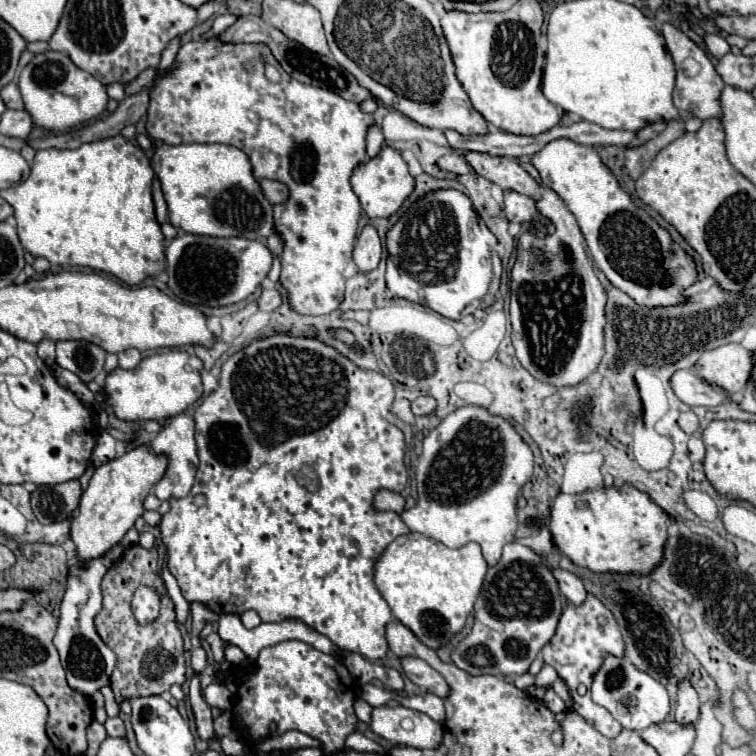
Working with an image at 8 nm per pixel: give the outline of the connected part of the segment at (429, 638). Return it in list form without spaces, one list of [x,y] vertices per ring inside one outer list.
[[[408,532],[390,542],[374,564],[374,584],[388,602],[394,618],[414,632],[432,650],[438,650],[458,634],[474,610],[488,564],[478,544],[452,550],[438,540]]]

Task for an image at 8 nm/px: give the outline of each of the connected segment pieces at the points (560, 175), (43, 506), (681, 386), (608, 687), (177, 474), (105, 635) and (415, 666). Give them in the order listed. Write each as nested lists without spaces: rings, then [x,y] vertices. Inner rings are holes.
[[[556,138],[530,158],[542,182],[552,188],[576,216],[588,252],[606,278],[624,290],[636,304],[646,308],[680,304],[680,292],[696,282],[692,258],[674,244],[670,234],[660,228],[642,208],[634,206],[628,192],[620,188],[614,174],[602,164],[592,146]]]
[[[68,480],[56,486],[38,486],[32,492],[32,510],[40,524],[66,520],[78,508],[82,486],[78,480]]]
[[[676,370],[670,378],[670,386],[678,400],[688,406],[718,406],[728,398],[720,388],[708,388],[708,384],[690,370]]]
[[[610,654],[602,656],[602,666],[592,676],[590,696],[596,704],[604,706],[622,724],[620,734],[624,730],[634,730],[640,734],[650,724],[664,722],[670,712],[670,696],[658,680],[638,670],[628,658],[618,658]]]
[[[178,414],[174,418],[164,420],[164,428],[154,438],[152,448],[154,448],[156,454],[164,454],[170,460],[164,478],[154,486],[154,494],[160,500],[188,496],[188,492],[190,492],[190,488],[194,484],[196,470],[198,470],[198,454],[196,454],[196,440],[194,440],[194,418],[188,416],[188,414]]]
[[[140,544],[126,548],[122,558],[106,572],[102,580],[102,596],[104,596],[104,606],[96,614],[94,624],[104,644],[112,648],[114,654],[118,656],[118,664],[110,678],[116,702],[136,696],[162,694],[172,684],[182,684],[186,680],[182,634],[174,618],[174,604],[166,592],[164,580],[158,574],[158,550],[156,548],[146,550]],[[138,586],[150,586],[160,596],[160,614],[154,622],[146,626],[140,626],[130,610],[130,600]]]
[[[404,656],[404,658],[400,658],[400,662],[402,662],[404,674],[416,686],[420,686],[422,690],[432,692],[432,694],[436,694],[440,698],[448,696],[448,684],[446,684],[446,680],[432,666],[428,666],[424,660],[414,658],[414,656]]]

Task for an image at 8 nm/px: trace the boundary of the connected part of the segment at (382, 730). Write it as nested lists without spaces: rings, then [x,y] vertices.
[[[404,706],[374,708],[368,728],[380,738],[412,748],[436,748],[442,740],[442,724]]]

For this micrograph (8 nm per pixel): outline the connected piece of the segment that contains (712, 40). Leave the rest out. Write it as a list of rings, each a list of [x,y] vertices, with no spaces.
[[[704,34],[704,42],[706,42],[708,52],[710,52],[714,58],[722,58],[724,54],[730,52],[728,42],[726,42],[724,36],[720,36],[720,34]]]

